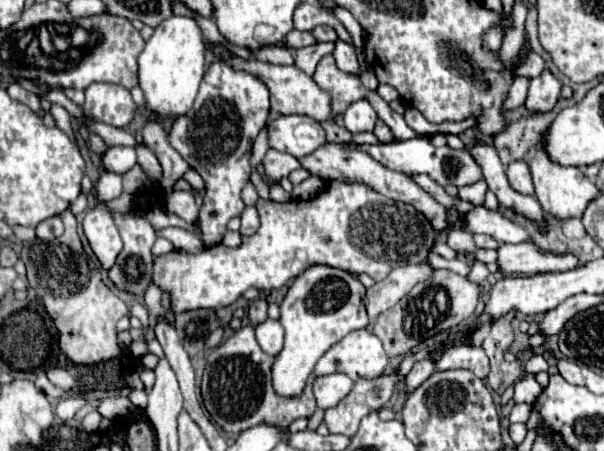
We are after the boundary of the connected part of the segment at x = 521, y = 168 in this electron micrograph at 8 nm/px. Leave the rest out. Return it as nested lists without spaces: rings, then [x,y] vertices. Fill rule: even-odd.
[[[516,160],[508,166],[506,170],[510,186],[520,192],[520,194],[534,194],[534,186],[532,186],[532,176],[530,176],[530,168],[524,160]]]

